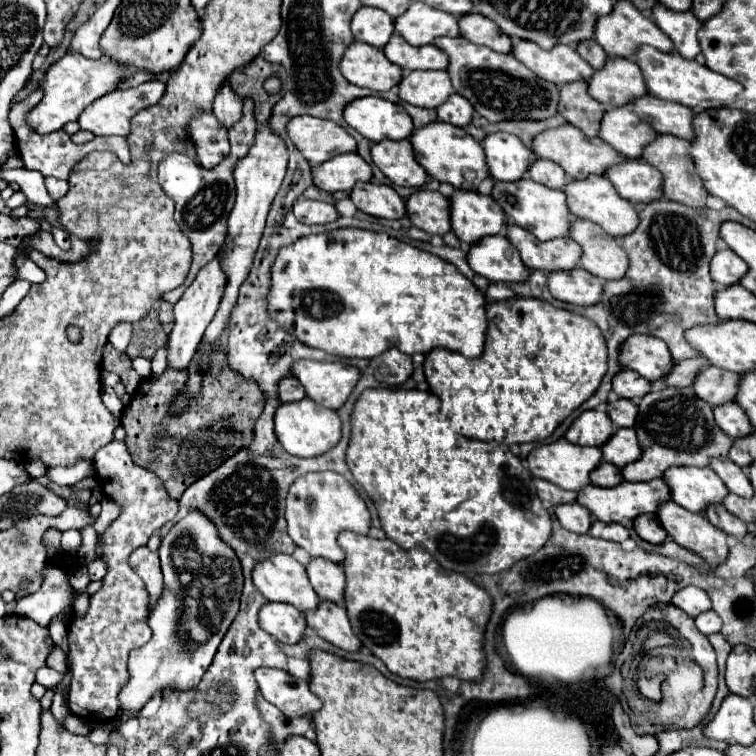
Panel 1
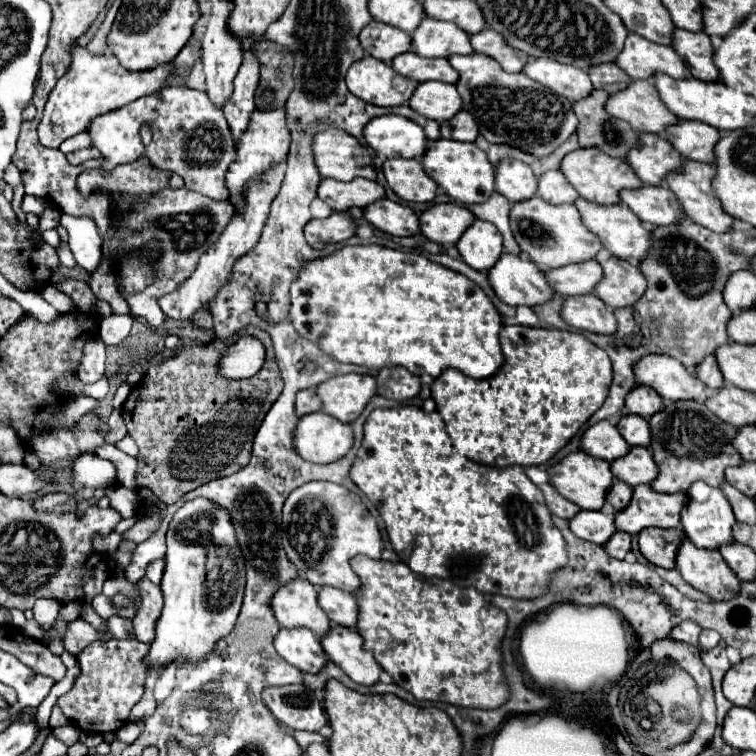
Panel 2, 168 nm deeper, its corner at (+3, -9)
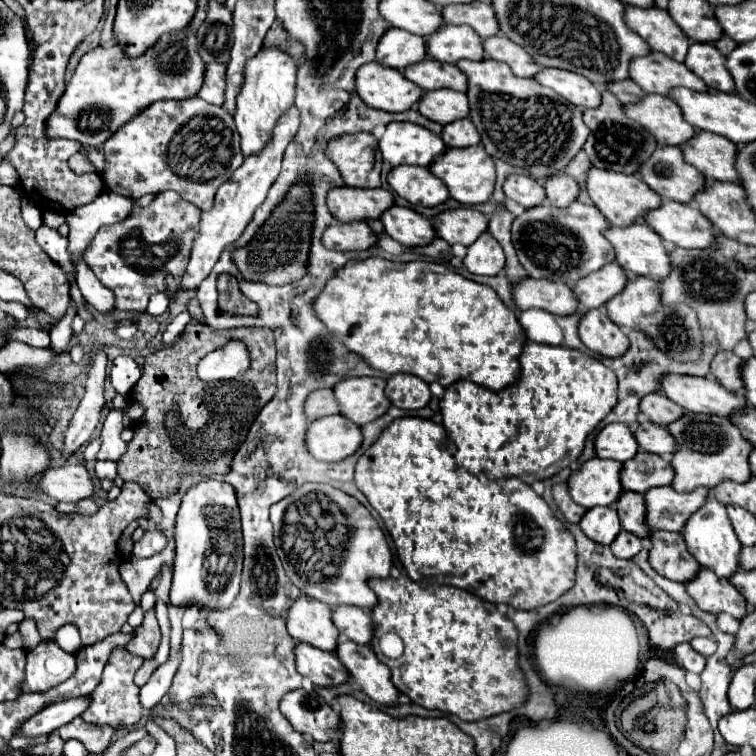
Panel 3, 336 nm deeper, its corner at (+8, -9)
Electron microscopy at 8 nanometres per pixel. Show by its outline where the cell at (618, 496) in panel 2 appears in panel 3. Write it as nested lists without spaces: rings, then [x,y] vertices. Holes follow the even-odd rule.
[[[624,492],[620,500],[616,502],[616,510],[620,514],[620,524],[624,530],[636,534],[638,538],[648,538],[650,528],[646,524],[646,504],[644,504],[644,494],[636,492]]]

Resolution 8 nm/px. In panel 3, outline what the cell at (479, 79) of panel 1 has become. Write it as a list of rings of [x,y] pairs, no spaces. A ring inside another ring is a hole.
[[[464,60],[458,62],[458,68],[468,74],[470,88],[468,88],[468,98],[470,98],[470,120],[478,128],[482,136],[482,144],[486,152],[492,158],[500,158],[512,166],[528,170],[532,178],[552,178],[560,170],[568,166],[568,162],[582,150],[590,130],[582,120],[582,110],[568,100],[564,100],[560,94],[556,94],[550,88],[544,88],[536,80],[524,80],[512,74],[510,66],[498,60]]]

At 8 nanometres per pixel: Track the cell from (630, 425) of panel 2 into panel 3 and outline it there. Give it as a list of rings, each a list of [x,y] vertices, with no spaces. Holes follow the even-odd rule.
[[[652,422],[640,424],[640,428],[634,432],[636,440],[640,442],[640,450],[652,452],[652,454],[674,454],[678,450],[676,440],[664,426],[656,426]]]

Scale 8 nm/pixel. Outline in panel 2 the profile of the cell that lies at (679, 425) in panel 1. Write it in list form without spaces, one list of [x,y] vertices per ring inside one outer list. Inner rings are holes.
[[[695,400],[669,402],[669,404],[665,404],[663,410],[659,410],[657,414],[653,414],[649,418],[649,428],[651,428],[651,444],[647,448],[653,448],[653,460],[659,468],[657,478],[651,482],[653,490],[683,492],[685,488],[689,488],[691,482],[697,482],[697,480],[703,480],[709,486],[719,486],[721,480],[725,480],[725,476],[723,476],[725,468],[727,466],[737,466],[741,462],[741,456],[731,446],[735,426],[729,426],[727,422],[713,416],[701,402],[695,402]]]

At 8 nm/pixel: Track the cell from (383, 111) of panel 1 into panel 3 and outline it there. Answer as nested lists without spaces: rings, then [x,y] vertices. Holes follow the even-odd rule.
[[[410,122],[388,124],[378,146],[384,160],[388,160],[392,166],[410,164],[424,168],[428,168],[448,150],[438,134]]]

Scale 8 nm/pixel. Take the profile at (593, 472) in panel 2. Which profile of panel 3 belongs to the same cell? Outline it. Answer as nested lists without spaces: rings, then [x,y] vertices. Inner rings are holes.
[[[600,458],[588,460],[578,470],[574,470],[568,480],[572,500],[584,508],[616,504],[622,494],[620,472],[620,462]]]

